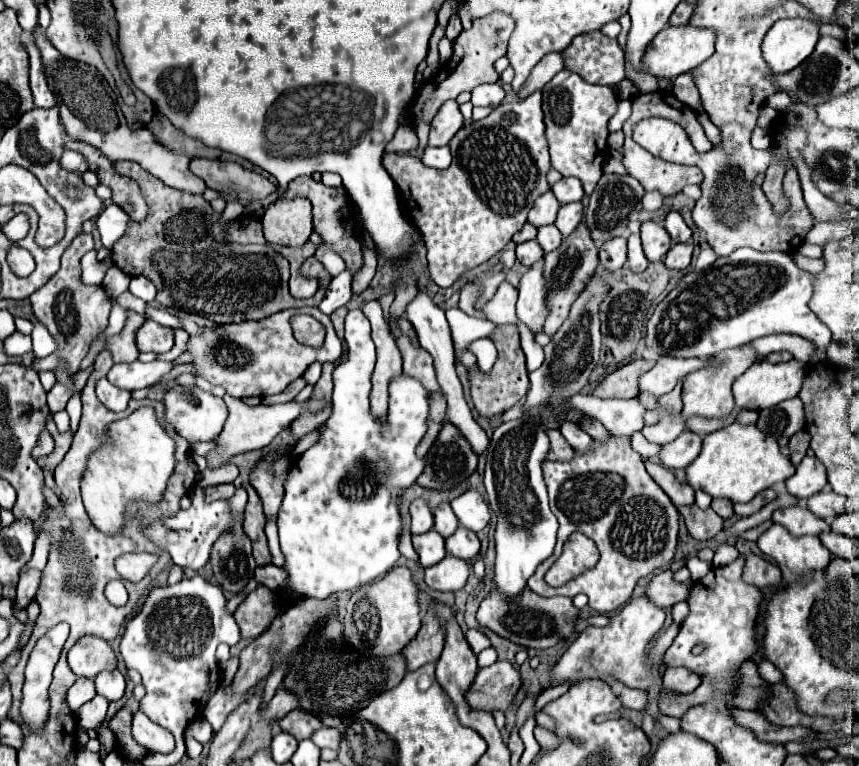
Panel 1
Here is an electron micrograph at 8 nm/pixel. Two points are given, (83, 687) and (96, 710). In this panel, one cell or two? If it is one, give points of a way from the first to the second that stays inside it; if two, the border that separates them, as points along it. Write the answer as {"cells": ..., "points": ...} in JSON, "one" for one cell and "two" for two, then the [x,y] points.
{"cells":"two","points":[[74,714],[84,704],[86,704],[86,702],[91,702],[97,695]]}

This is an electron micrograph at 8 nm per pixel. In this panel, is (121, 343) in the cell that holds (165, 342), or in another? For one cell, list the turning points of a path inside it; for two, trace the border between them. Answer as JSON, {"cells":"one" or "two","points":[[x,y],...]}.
{"cells":"two","points":[[141,353],[138,350],[138,347],[136,346],[135,335],[138,331],[138,328],[144,325],[145,320]]}

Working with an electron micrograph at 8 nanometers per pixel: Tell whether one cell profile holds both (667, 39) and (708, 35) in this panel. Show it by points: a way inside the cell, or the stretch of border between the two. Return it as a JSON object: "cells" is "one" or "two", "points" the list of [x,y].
{"cells":"one","points":[[686,43]]}

